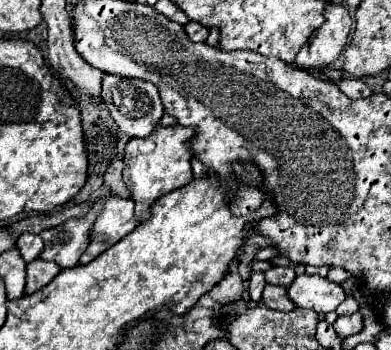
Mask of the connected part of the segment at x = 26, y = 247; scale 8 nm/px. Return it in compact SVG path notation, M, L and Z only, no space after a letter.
M22 233L16 241L16 247L20 249L20 255L26 263L38 259L44 243L42 243L42 237L40 235L34 235L34 233Z

